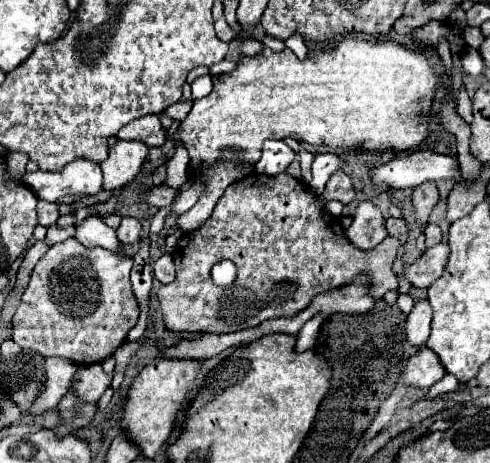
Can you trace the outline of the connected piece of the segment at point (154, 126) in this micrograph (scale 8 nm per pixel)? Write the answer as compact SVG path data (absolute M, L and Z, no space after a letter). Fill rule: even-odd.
M157 115L155 117L139 117L121 129L117 133L117 139L137 139L149 147L159 147L165 141L165 131L163 131Z

